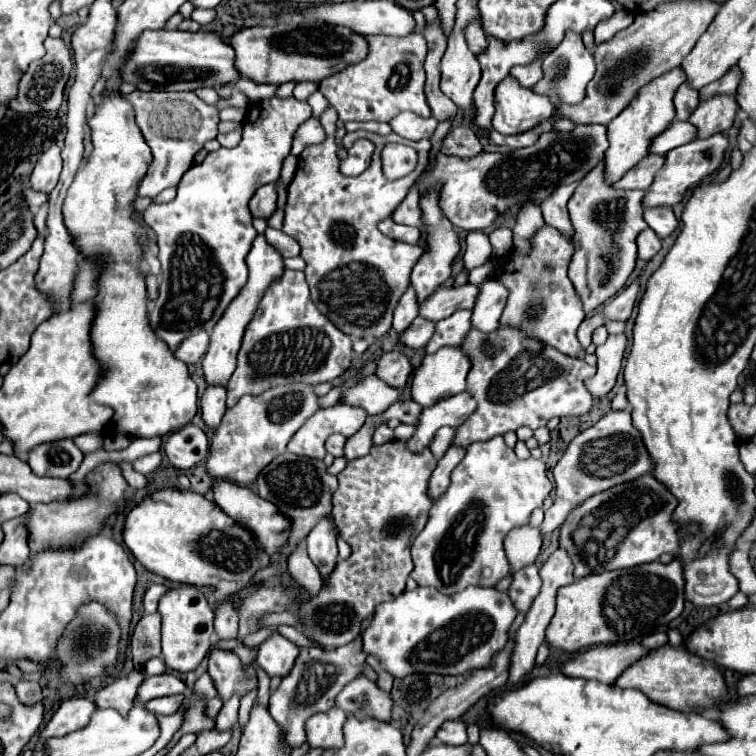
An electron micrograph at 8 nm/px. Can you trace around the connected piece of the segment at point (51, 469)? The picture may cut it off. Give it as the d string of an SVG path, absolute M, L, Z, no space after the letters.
M61 439L31 449L27 463L37 475L69 477L79 469L83 457L83 451L73 443L73 439Z

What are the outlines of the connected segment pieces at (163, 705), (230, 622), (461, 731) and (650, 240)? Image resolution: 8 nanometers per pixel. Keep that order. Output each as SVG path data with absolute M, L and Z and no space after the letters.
M171 695L171 697L159 697L159 699L153 699L149 703L145 703L147 709L153 709L153 713L159 713L159 715L169 715L169 713L175 713L177 707L181 705L185 695Z
M223 603L217 609L215 617L215 633L219 639L237 639L237 625L239 625L239 615L233 607L233 603Z
M459 719L455 721L445 721L441 725L441 729L437 731L437 739L441 743L449 743L449 745L463 745L467 743L467 725Z
M645 229L637 237L637 247L639 247L639 259L649 261L661 249L661 239L651 229Z

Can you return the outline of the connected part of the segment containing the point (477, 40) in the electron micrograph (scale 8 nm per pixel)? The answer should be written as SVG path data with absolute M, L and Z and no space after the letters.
M473 23L473 25L467 29L465 39L467 39L469 49L471 49L475 55L481 55L481 53L487 49L487 39L485 39L485 33L483 33L483 29L481 29L479 23Z

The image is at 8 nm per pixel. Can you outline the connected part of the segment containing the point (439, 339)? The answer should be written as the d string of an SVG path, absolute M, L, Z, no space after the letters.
M459 309L451 317L435 323L435 333L425 345L425 353L433 355L441 347L457 347L465 339L465 333L471 329L471 311Z

